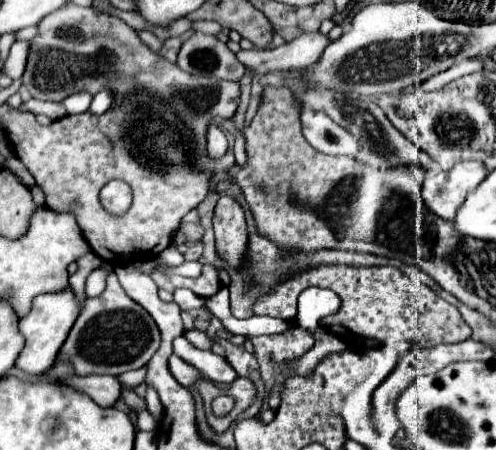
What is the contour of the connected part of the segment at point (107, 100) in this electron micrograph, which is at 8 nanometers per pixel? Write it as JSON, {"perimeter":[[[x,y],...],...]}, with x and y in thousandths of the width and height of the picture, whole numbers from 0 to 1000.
{"perimeter":[[[204,200],[200,209],[192,209],[179,249],[188,249],[188,253],[212,253],[228,236],[228,227],[232,227],[232,213],[220,200]]]}

